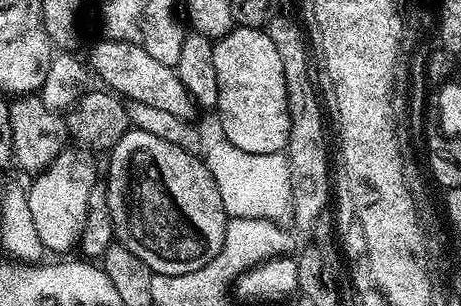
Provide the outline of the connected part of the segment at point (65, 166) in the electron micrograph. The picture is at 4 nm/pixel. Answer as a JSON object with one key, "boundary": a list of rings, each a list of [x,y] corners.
{"boundary":[[[71,145],[40,175],[30,180],[31,187],[26,188],[29,213],[33,217],[33,226],[37,228],[37,237],[41,237],[41,245],[48,252],[71,251],[79,247],[79,238],[85,229],[85,217],[89,213],[89,193],[97,182],[95,159],[92,152]]]}

